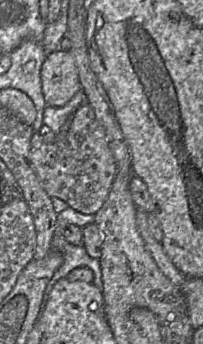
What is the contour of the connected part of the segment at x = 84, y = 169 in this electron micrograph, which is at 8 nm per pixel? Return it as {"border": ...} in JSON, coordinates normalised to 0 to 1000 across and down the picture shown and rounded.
{"border":[[[404,302],[350,343],[315,401],[217,416],[187,387],[148,407],[143,462],[217,555],[399,622],[468,625],[512,593],[562,517],[571,471],[517,384],[438,302]]]}

